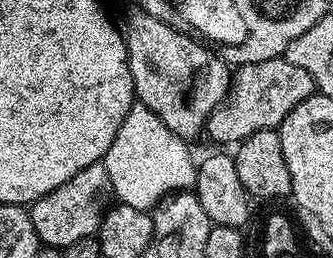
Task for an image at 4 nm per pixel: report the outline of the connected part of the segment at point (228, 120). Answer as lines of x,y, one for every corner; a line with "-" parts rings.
285,56
281,58
269,58
252,64
241,64
233,71
230,90
226,93
226,99
217,106
206,120
205,137
210,137
214,142
231,142
237,144
244,141
252,132
261,130
278,130
282,121
304,100
308,100
315,94
314,81
304,68
296,68

